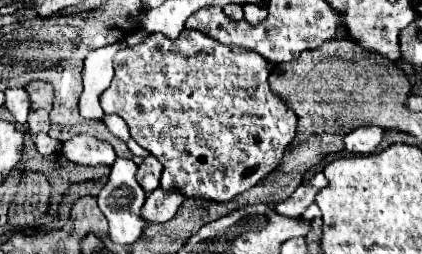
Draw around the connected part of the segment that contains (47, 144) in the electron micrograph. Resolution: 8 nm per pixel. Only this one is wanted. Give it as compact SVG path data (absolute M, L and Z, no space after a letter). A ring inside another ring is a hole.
M38 134L38 136L32 136L32 140L34 140L34 144L38 146L38 152L40 152L42 156L48 156L48 154L60 152L60 148L62 148L62 142L58 142L58 140L50 138L48 134Z

